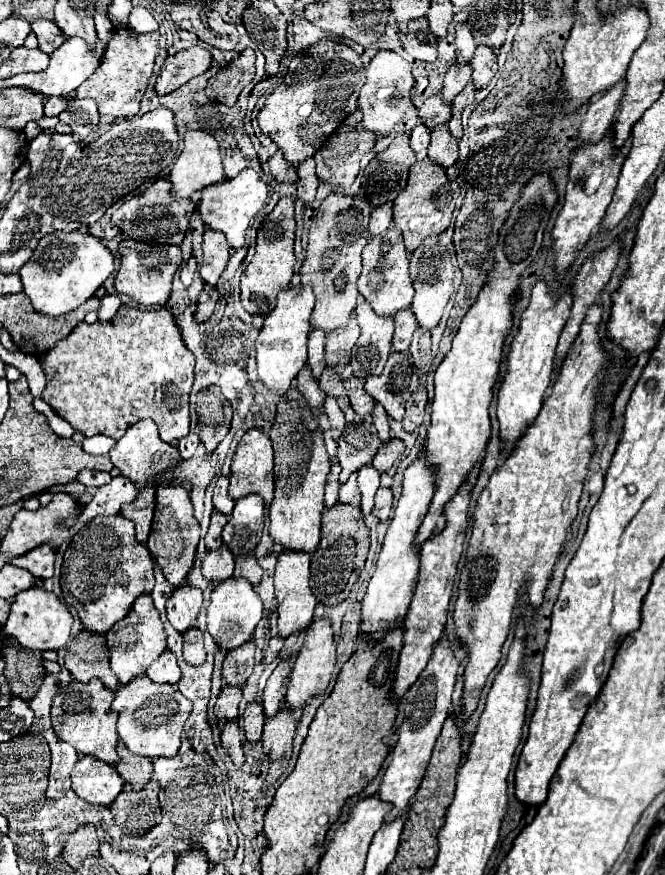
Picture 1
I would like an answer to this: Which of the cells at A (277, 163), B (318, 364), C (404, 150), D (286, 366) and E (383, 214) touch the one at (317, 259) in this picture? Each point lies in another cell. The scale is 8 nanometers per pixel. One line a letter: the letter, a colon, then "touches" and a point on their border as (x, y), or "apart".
A: apart
B: touches (320, 329)
C: touches (367, 200)
D: touches (314, 302)
E: touches (368, 224)

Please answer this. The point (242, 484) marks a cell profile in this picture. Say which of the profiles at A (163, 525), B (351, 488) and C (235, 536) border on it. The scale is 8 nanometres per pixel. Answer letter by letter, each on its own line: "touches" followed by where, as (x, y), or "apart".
A: apart
B: apart
C: touches (252, 494)

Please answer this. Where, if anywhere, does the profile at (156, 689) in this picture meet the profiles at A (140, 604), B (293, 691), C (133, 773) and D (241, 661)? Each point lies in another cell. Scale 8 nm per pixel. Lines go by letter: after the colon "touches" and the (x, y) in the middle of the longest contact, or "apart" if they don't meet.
A: touches (132, 678)
B: apart
C: touches (132, 752)
D: apart

